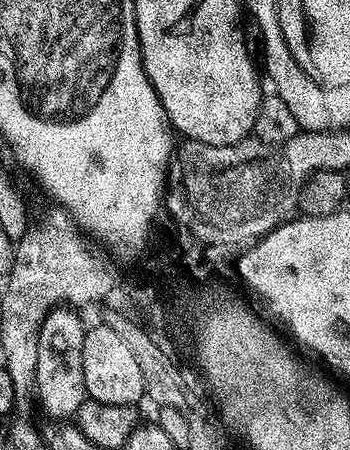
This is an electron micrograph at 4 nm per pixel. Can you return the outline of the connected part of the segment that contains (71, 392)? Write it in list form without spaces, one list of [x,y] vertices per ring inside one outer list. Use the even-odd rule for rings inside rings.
[[[57,307],[47,316],[37,343],[37,379],[35,393],[37,405],[59,423],[67,423],[74,418],[81,403],[88,400],[85,387],[85,367],[83,366],[83,335],[85,324],[74,313],[74,308]]]

